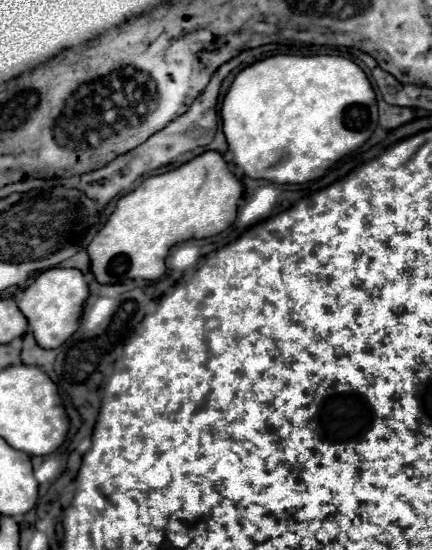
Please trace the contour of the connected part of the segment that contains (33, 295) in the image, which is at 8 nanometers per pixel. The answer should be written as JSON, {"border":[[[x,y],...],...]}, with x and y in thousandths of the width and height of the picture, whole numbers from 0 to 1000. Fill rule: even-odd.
{"border":[[[120,485],[83,500],[79,515],[51,529],[42,558],[65,580],[65,591],[79,605],[83,624],[97,635],[134,635],[181,598],[181,584],[185,584],[199,540],[204,540],[204,518],[181,489]]]}

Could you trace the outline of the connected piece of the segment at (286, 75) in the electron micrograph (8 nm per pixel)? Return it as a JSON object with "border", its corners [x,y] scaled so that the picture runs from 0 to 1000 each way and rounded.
{"border":[[[634,100],[634,104],[616,104],[606,111],[593,111],[583,118],[574,118],[569,125],[560,125],[537,155],[528,158],[519,184],[514,184],[514,198],[509,198],[509,216],[514,216],[514,238],[523,245],[523,260],[528,260],[528,275],[537,278],[537,296],[546,304],[556,304],[565,311],[569,322],[579,325],[616,325],[630,333],[713,333],[727,325],[741,325],[759,304],[769,304],[778,293],[787,293],[796,282],[806,282],[810,275],[829,271],[870,235],[875,224],[875,195],[870,195],[870,173],[861,165],[861,155],[847,140],[847,133],[810,107],[801,104],[782,104],[782,100],[722,100],[722,104],[699,104],[699,100]]]}

